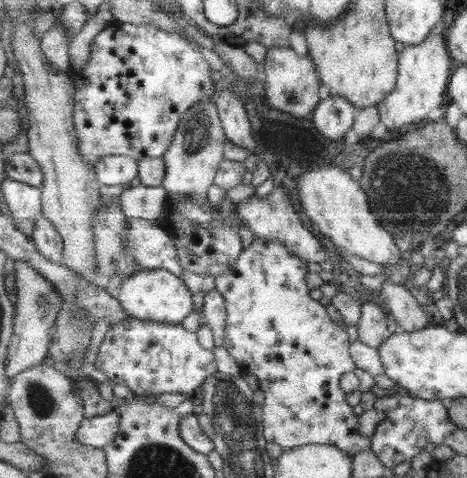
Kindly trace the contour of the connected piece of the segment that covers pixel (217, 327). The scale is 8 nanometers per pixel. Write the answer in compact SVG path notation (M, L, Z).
M216 289L207 292L204 296L202 313L213 333L215 347L223 346L227 333L226 297Z

